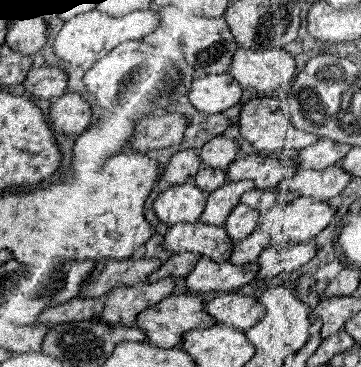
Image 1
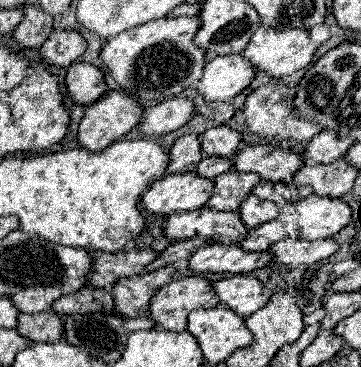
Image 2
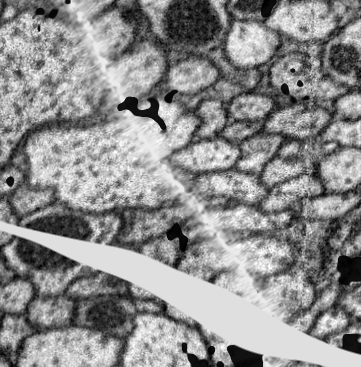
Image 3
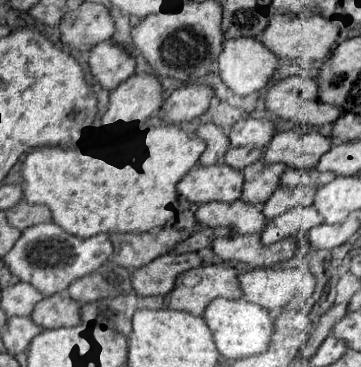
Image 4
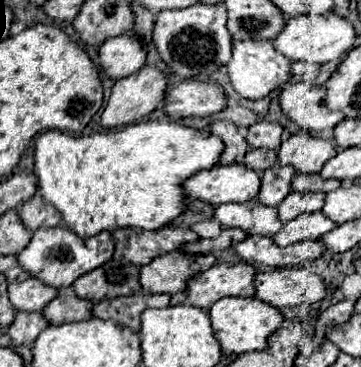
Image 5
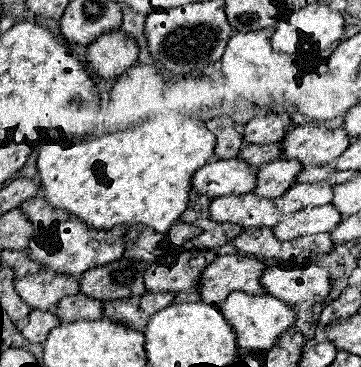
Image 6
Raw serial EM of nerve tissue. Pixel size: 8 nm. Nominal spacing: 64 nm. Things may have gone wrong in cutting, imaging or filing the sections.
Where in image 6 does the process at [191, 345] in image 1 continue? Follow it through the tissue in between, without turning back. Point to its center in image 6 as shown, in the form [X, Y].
[258, 320]

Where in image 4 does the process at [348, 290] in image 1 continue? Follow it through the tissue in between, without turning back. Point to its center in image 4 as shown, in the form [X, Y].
[360, 265]

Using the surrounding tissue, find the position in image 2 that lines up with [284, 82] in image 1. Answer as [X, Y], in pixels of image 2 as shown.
[295, 71]

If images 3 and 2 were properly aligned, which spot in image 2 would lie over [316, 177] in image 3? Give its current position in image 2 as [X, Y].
[300, 222]

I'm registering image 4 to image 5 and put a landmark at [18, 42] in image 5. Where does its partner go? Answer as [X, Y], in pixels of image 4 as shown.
[7, 42]

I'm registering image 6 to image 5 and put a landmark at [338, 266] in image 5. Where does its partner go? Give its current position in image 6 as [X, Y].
[339, 261]

